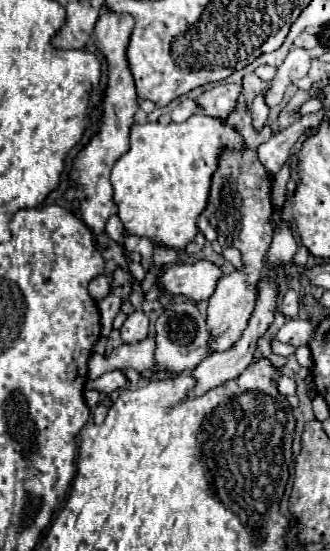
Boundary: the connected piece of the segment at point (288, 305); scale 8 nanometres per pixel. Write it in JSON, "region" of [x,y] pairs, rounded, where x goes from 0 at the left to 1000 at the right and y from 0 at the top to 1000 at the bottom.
{"region":[[[873,528],[867,535],[861,535],[861,543],[855,543],[855,564],[861,564],[861,572],[867,575],[897,575],[903,572],[903,557],[909,554],[909,543],[903,543],[903,535],[891,532],[891,528]]]}

